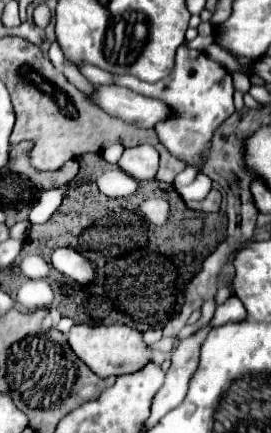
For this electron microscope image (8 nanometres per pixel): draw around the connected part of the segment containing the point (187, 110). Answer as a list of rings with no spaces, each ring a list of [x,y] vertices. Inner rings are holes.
[[[185,45],[177,49],[177,61],[173,73],[161,79],[159,83],[145,83],[141,79],[135,79],[133,75],[117,75],[115,85],[127,87],[145,97],[159,99],[171,109],[171,115],[159,121],[153,129],[163,147],[171,155],[193,167],[195,163],[199,163],[199,155],[209,147],[215,127],[219,127],[219,123],[223,123],[223,119],[227,119],[235,111],[233,105],[235,87],[231,75],[221,65],[211,61],[203,51],[195,51]]]

